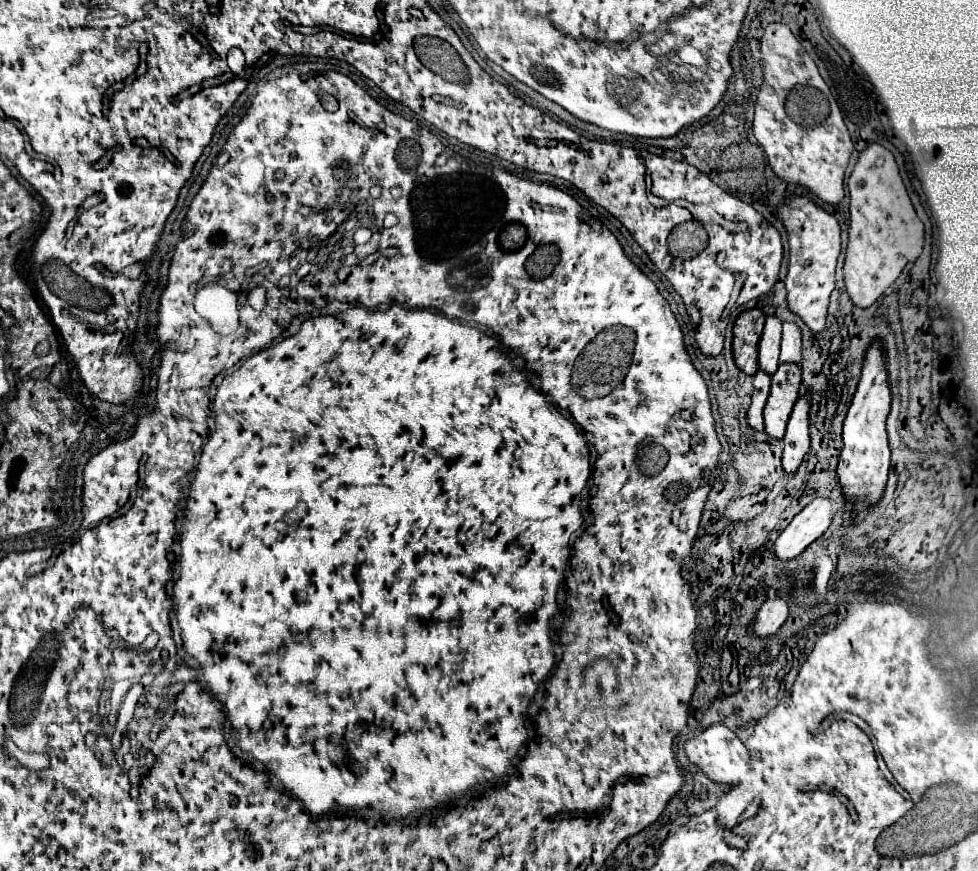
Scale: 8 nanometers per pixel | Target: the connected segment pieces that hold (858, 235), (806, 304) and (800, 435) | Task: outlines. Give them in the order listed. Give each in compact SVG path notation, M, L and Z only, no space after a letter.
M870 144L860 152L856 168L848 180L850 190L850 240L844 260L846 292L854 306L872 306L902 274L908 262L914 262L924 248L924 224L918 218L896 160L890 150Z
M808 194L790 196L782 204L778 204L776 214L788 232L788 244L790 244L788 274L784 278L788 290L786 296L788 310L800 316L812 332L822 332L826 324L828 298L830 292L834 290L836 258L840 254L840 222L834 214L824 210Z
M808 396L798 398L792 416L788 420L786 436L784 436L784 454L782 454L782 468L786 474L794 474L798 466L802 464L808 448L810 448L810 436L808 436Z

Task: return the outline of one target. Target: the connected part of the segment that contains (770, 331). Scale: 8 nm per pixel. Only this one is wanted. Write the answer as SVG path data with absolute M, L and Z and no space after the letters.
M768 316L758 344L758 370L762 370L768 376L772 376L778 368L780 338L782 338L782 322L774 316Z

